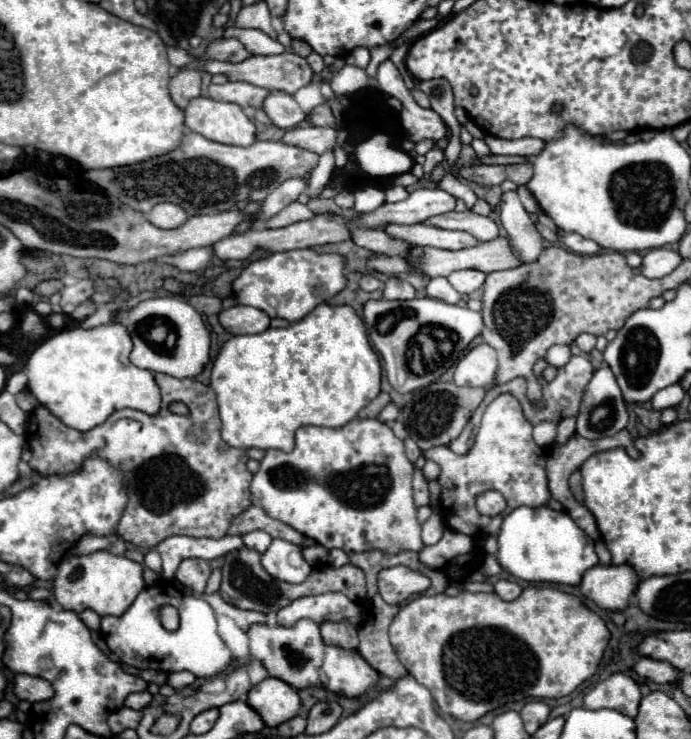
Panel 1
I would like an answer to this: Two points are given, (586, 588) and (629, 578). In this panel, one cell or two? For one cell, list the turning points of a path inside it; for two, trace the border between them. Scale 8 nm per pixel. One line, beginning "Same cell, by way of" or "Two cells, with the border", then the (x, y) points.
Same cell, by way of (593, 576), (619, 573)

